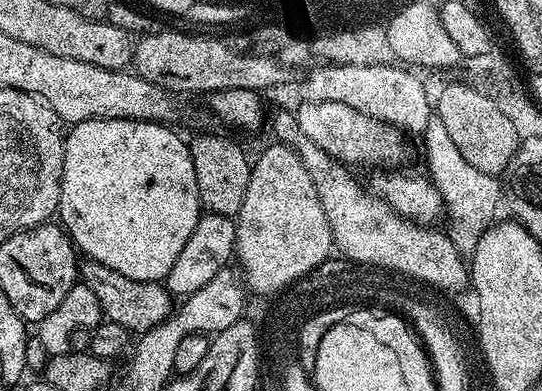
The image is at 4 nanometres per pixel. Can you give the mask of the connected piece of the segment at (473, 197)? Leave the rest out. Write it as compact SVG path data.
M436 112L430 113L427 126L421 133L421 139L423 139L430 180L440 192L446 215L453 218L449 222L447 235L463 255L472 255L475 246L478 245L478 239L496 219L495 212L500 198L501 201L503 198L502 185L500 188L499 180L494 175L481 172L463 158Z

